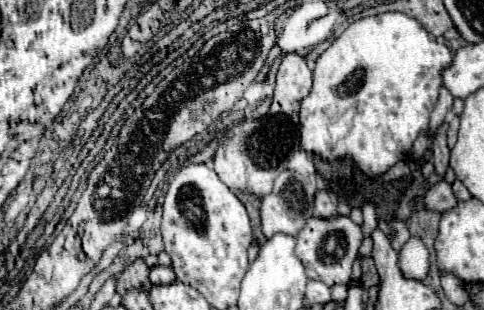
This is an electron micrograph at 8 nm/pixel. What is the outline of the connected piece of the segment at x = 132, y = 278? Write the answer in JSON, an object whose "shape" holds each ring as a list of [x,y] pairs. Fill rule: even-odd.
{"shape":[[[138,258],[136,262],[132,262],[130,266],[126,266],[122,270],[122,274],[118,276],[118,294],[126,294],[130,288],[142,288],[142,290],[150,290],[150,280],[148,280],[148,266],[142,258]]]}

